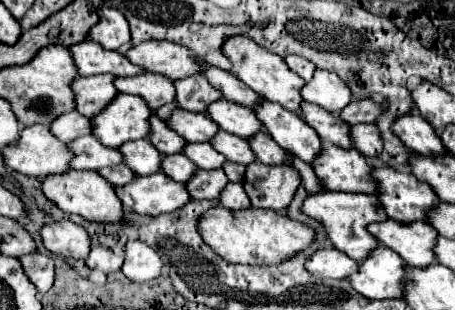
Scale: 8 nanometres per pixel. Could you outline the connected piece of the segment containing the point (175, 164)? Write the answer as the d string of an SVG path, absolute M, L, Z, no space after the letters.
M166 155L164 161L162 161L162 171L174 179L174 181L180 181L180 183L188 183L190 177L196 173L196 165L186 159L186 155Z

